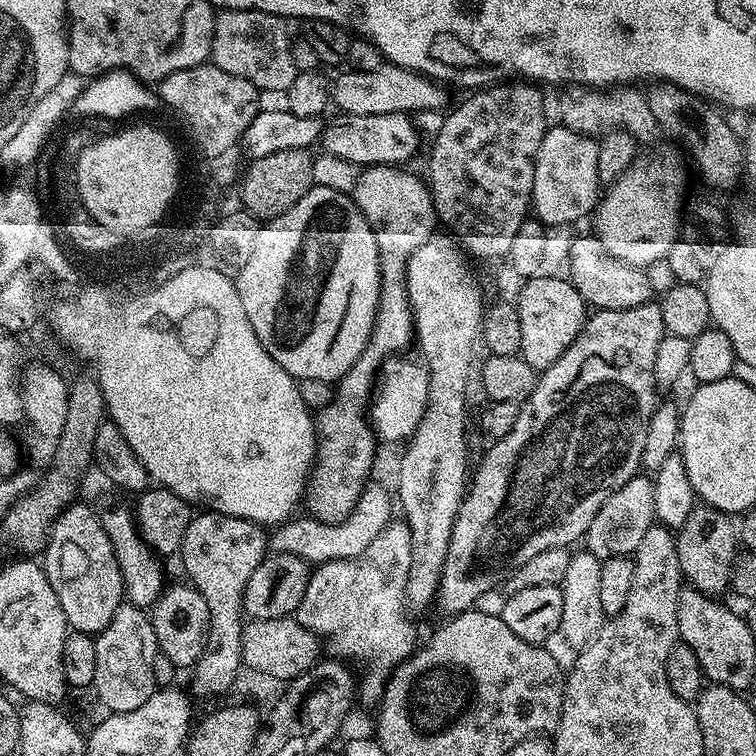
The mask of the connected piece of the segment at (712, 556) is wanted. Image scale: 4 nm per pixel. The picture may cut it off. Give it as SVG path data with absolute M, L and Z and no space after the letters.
M701 503L675 533L676 545L678 546L678 566L682 570L685 581L691 587L697 588L699 592L707 594L707 596L723 597L723 592L727 593L732 583L732 567L738 555L738 524L737 521L735 524L732 520L735 519L729 513Z

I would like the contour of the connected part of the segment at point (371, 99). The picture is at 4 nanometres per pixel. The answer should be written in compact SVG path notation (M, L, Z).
M387 62L378 66L378 70L343 71L336 77L333 75L330 80L331 103L337 104L340 107L337 109L343 115L398 114L399 112L415 114L417 112L439 112L449 107L449 89L443 83L433 80L432 77L422 75L421 72Z

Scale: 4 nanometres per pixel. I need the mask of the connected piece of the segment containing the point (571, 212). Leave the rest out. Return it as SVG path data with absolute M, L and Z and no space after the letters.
M563 126L549 127L542 138L542 146L538 146L538 154L534 162L534 190L532 191L532 207L535 219L545 226L555 224L575 225L575 220L583 216L591 217L602 195L602 185L598 178L599 143L593 137L583 136Z

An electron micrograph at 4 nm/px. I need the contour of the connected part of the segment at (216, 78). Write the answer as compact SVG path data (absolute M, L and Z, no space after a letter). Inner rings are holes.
M211 62L186 70L174 70L167 78L159 81L158 95L165 105L169 104L192 127L192 136L196 139L197 146L205 152L203 155L208 158L233 151L243 141L246 126L250 126L250 122L254 122L254 118L262 111L262 103L260 104L262 92L252 82L238 78L229 71L220 70Z

